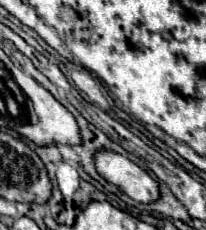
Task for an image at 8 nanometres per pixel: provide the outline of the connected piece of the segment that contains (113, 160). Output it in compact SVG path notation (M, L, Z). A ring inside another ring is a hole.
M100 149L94 153L94 167L102 179L116 185L134 201L150 203L158 199L158 183L128 157Z

